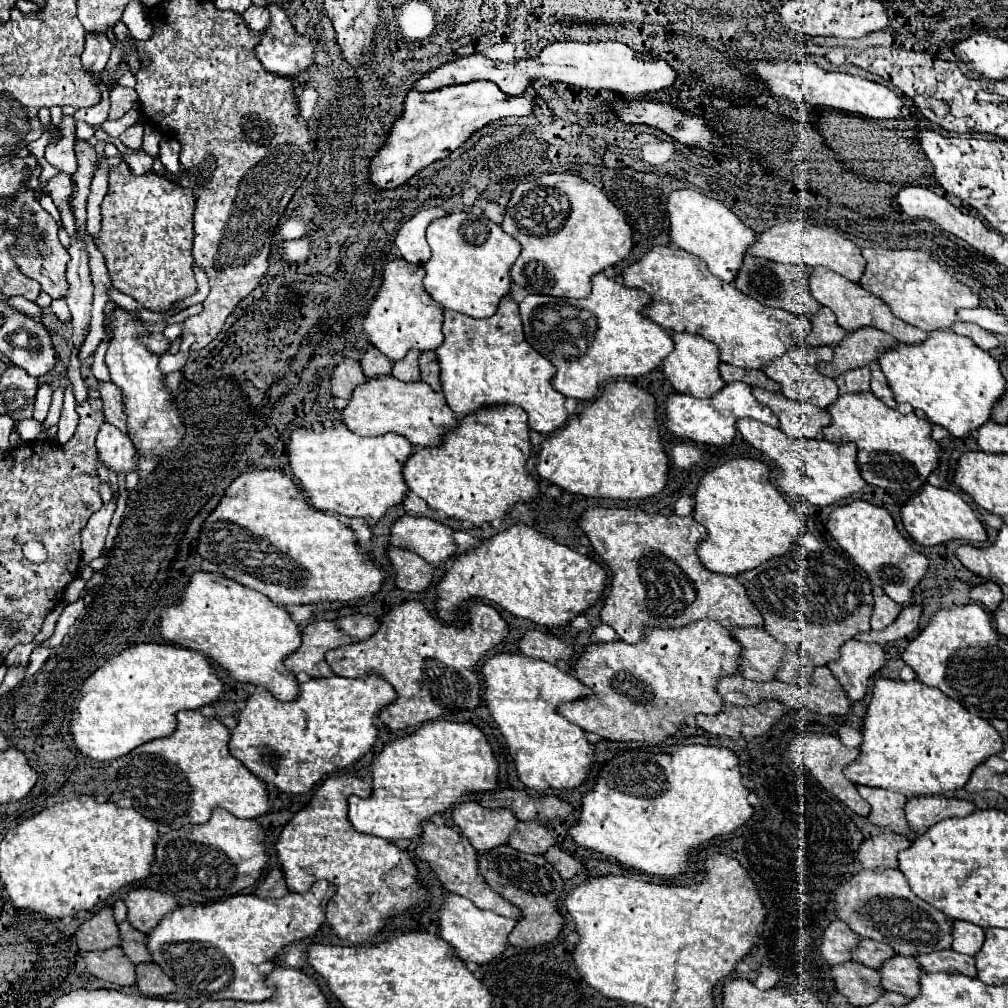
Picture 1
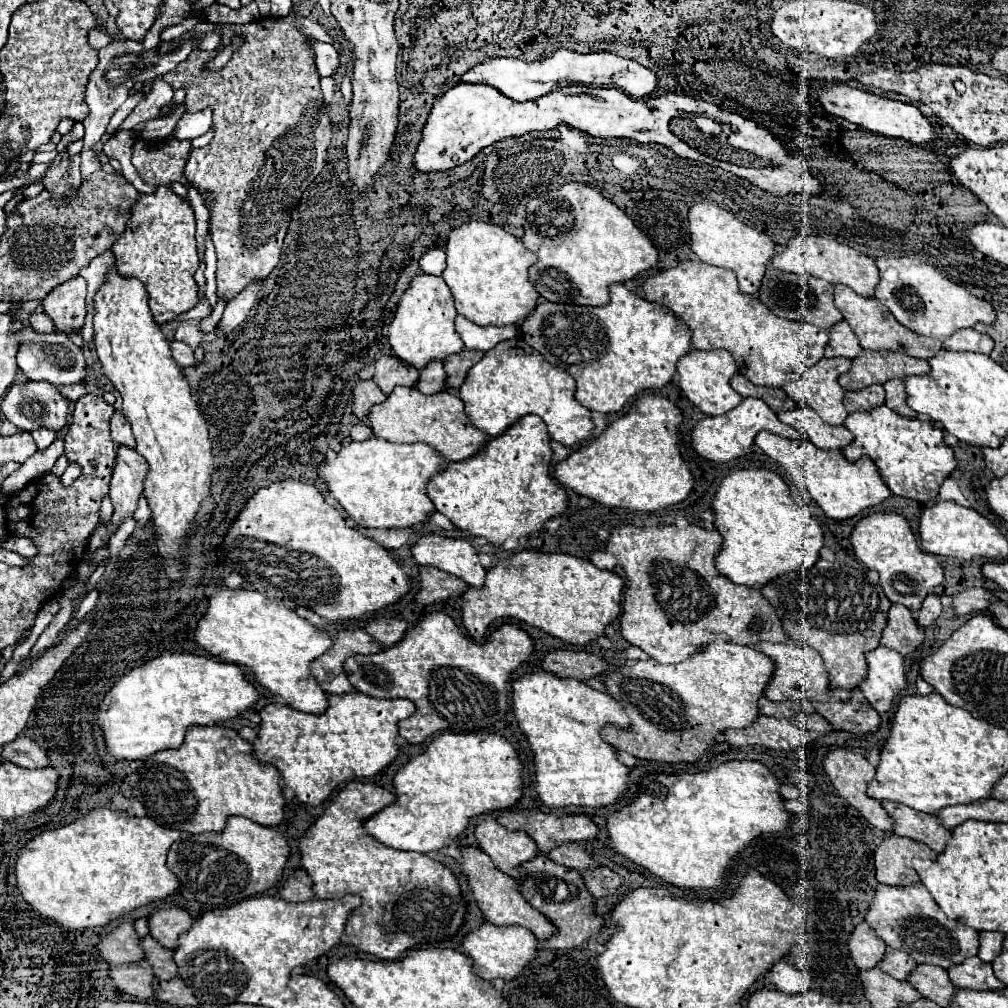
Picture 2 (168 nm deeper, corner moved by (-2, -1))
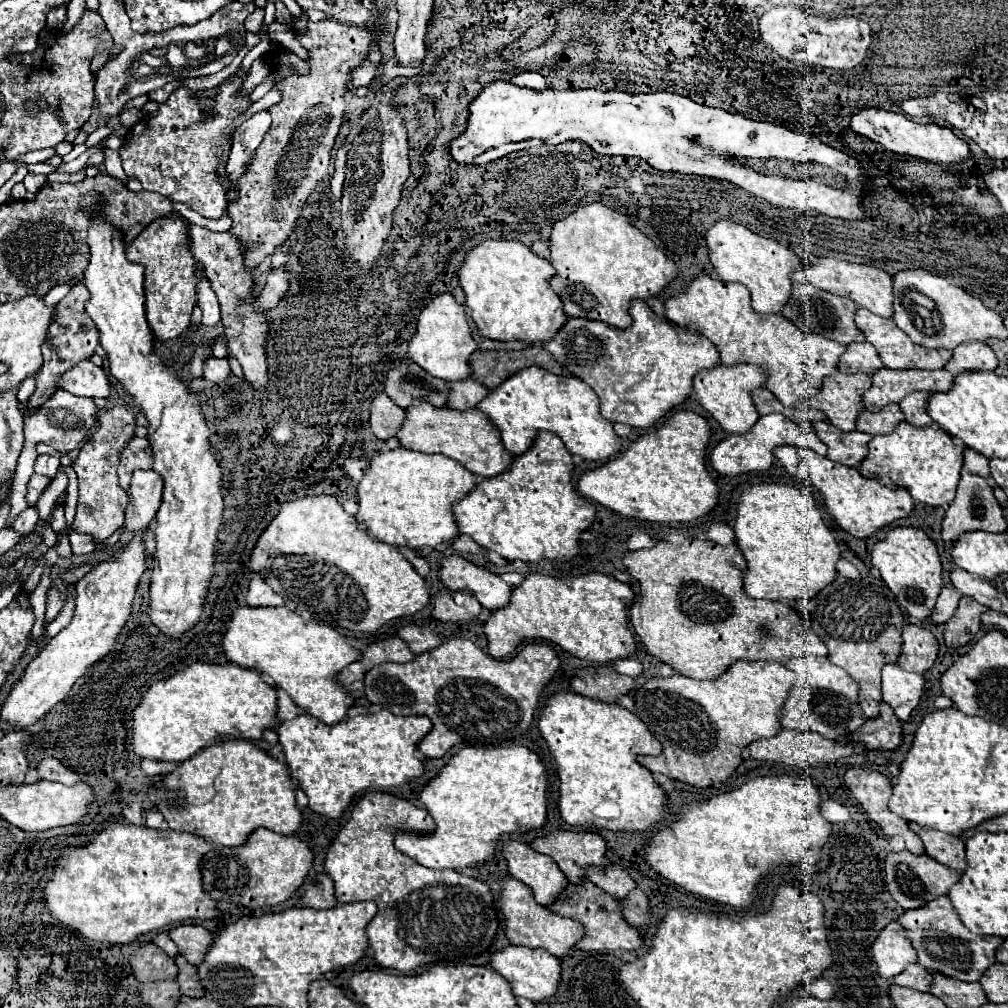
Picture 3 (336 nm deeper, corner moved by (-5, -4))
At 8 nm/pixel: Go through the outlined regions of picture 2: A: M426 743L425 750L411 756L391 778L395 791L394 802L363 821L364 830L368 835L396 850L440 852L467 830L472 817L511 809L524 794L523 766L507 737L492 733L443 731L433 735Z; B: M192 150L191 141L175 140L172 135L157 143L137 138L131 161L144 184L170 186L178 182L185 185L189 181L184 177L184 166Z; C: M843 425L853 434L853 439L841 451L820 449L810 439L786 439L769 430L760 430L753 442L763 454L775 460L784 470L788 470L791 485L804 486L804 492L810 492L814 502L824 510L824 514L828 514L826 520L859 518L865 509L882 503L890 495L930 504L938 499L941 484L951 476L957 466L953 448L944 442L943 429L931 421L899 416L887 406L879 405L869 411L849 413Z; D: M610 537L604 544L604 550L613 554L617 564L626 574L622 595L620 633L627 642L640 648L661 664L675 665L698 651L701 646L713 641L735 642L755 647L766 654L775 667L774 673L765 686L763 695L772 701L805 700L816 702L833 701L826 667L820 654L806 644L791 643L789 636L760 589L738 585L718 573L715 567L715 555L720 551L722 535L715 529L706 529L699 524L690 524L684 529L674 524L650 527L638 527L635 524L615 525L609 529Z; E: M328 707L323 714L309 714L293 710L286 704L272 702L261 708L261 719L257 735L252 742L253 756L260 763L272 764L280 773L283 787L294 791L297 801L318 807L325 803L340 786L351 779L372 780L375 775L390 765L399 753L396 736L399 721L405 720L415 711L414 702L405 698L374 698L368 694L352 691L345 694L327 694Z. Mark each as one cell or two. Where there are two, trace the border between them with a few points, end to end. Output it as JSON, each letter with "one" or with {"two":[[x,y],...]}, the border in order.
{"A":"one","B":"one","C":{"two":[[841,450],[841,453],[849,461],[853,461],[865,454],[867,455],[891,494]]},"D":{"two":[[790,643],[763,640],[755,647]]},"E":"one"}

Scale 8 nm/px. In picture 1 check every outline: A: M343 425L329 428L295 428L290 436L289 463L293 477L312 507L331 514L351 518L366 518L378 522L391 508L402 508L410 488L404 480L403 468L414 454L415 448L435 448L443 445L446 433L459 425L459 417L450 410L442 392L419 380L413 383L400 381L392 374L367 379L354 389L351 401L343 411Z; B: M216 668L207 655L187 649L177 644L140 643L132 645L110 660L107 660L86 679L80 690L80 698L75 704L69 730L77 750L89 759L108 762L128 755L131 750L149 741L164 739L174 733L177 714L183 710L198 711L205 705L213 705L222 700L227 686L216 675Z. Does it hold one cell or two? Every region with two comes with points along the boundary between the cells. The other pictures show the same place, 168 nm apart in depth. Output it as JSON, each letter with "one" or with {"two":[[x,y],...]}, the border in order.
{"A":{"two":[[343,425],[360,435],[367,436],[395,432],[404,436],[415,447]]},"B":"one"}

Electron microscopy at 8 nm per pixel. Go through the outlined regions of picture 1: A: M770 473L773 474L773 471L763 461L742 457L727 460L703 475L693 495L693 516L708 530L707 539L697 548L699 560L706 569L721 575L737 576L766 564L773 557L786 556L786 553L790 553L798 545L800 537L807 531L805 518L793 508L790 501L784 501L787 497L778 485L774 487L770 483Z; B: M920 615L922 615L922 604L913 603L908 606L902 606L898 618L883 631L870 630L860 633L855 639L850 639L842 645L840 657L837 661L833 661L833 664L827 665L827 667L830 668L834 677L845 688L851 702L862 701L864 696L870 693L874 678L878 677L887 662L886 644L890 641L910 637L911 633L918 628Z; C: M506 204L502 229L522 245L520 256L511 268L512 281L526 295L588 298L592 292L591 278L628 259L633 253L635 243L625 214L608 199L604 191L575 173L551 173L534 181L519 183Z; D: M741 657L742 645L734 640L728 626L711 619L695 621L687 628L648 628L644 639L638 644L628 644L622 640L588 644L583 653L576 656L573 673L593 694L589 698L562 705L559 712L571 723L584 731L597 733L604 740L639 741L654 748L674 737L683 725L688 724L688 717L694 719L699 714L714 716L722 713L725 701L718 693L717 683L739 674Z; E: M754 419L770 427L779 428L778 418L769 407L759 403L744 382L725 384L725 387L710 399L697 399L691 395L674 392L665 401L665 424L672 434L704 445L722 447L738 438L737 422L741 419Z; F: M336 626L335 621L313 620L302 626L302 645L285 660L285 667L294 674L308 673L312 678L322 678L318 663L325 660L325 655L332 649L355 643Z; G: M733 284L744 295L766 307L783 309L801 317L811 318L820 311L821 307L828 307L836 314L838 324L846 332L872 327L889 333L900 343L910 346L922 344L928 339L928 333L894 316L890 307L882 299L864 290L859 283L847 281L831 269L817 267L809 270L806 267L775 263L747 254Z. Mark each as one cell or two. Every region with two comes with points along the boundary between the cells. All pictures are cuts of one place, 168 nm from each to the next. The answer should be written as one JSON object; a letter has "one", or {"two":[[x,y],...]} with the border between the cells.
{"A":"one","B":{"two":[[855,639],[858,638],[866,642],[878,642],[885,647]]},"C":"one","D":"one","E":"one","F":"one","G":{"two":[[811,270],[808,277],[809,288],[811,294],[823,306]]}}

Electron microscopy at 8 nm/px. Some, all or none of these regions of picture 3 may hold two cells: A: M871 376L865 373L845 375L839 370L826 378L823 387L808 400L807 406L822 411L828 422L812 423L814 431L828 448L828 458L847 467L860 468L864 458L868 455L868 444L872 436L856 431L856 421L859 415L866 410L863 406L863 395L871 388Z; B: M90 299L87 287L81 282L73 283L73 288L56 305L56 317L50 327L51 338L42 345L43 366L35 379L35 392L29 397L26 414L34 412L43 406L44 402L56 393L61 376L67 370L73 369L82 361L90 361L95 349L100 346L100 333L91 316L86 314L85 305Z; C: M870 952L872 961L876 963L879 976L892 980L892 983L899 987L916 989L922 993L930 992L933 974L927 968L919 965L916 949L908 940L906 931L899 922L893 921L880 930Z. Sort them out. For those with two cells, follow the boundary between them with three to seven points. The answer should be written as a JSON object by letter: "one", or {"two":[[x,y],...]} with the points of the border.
{"A":{"two":[[828,422],[843,431],[855,431]]},"B":"one","C":{"two":[[918,962],[909,964],[891,979]]}}

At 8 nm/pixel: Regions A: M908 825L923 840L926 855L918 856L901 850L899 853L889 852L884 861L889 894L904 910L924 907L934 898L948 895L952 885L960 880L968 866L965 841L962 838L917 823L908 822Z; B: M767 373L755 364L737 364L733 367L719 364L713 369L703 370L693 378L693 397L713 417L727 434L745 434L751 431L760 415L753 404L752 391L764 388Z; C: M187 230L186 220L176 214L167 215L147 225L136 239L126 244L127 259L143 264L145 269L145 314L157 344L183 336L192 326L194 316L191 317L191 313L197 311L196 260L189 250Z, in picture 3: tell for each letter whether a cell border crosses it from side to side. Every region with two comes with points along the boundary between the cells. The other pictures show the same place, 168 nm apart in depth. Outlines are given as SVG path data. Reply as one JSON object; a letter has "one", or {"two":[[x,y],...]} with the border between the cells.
{"A":{"two":[[926,855],[957,870],[961,874]]},"B":"one","C":"one"}

